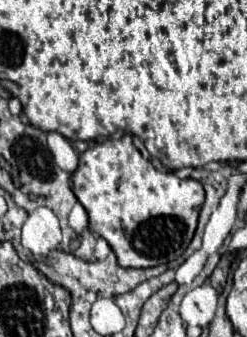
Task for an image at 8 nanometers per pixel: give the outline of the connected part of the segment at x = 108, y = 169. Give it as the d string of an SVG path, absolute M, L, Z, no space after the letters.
M123 134L121 138L105 138L93 144L79 156L79 166L73 172L73 194L89 214L89 230L109 242L117 254L117 262L123 268L151 268L177 260L189 246L197 228L201 204L205 200L203 186L197 180L179 180L173 172L157 170L149 160L135 148L133 138Z

